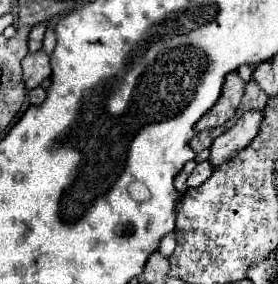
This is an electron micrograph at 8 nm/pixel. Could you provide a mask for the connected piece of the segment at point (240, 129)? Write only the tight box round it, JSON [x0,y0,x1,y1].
[210,109,262,167]

